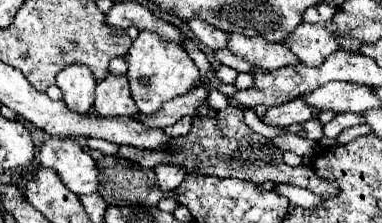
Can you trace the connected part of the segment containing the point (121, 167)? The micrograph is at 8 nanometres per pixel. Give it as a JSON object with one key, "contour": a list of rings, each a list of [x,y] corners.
{"contour":[[[122,157],[96,159],[98,169],[98,193],[108,205],[130,207],[156,205],[164,193],[160,193],[154,169],[144,169]]]}

